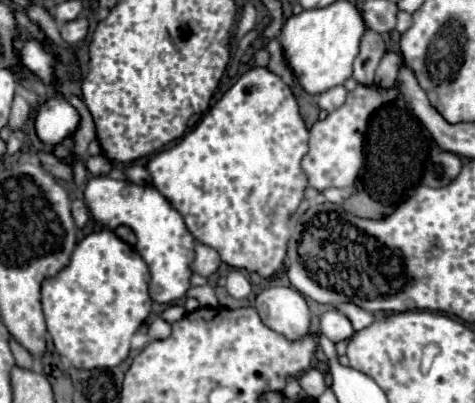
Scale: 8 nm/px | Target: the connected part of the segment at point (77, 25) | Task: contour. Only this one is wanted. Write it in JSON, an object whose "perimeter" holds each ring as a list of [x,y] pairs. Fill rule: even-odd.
{"perimeter":[[[77,18],[73,22],[65,22],[61,26],[61,38],[67,42],[67,44],[77,44],[85,38],[87,34],[87,20],[85,18]]]}

